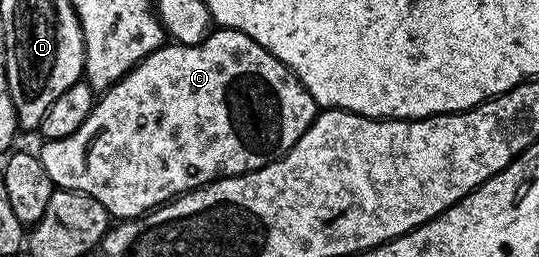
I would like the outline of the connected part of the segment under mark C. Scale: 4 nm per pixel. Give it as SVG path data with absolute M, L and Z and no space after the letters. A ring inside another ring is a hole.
M218 28L207 34L206 39L200 44L191 46L163 44L159 50L152 51L143 62L133 66L119 82L115 82L95 101L88 120L84 120L84 124L80 124L80 128L76 128L72 136L64 136L60 140L43 141L42 150L37 151L37 156L44 164L44 172L48 172L48 176L54 181L57 189L84 192L92 196L92 200L100 200L100 204L104 204L104 208L110 213L111 219L129 220L141 218L143 214L149 214L151 210L165 206L166 203L181 198L183 194L189 194L192 190L198 190L209 182L216 182L219 178L247 174L272 164L277 158L283 158L294 147L296 140L304 136L304 132L314 123L314 117L319 112L318 103L306 91L302 81L273 52L256 44L256 40L252 40L244 32Z

